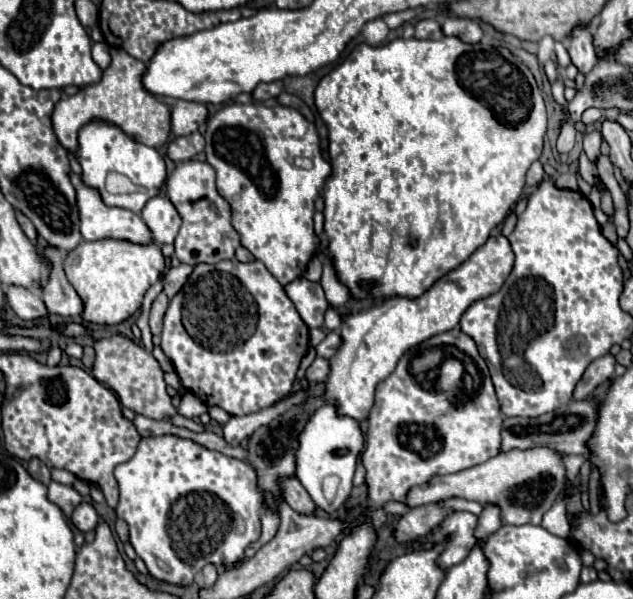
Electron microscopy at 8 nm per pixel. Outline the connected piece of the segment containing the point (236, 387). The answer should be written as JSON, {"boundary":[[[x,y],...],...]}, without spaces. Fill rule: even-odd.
{"boundary":[[[229,259],[229,261],[219,261],[215,265],[197,265],[193,269],[193,273],[189,275],[187,283],[183,285],[183,289],[171,299],[169,309],[165,313],[163,319],[163,333],[161,333],[161,349],[165,351],[165,355],[171,359],[183,387],[187,391],[191,391],[193,395],[197,395],[205,405],[217,405],[221,409],[225,409],[229,415],[249,415],[249,413],[257,413],[269,405],[273,405],[275,401],[279,401],[281,397],[285,397],[285,393],[291,391],[295,373],[299,369],[299,363],[307,351],[307,343],[309,343],[309,329],[303,323],[303,319],[299,317],[297,309],[293,307],[291,299],[287,297],[283,285],[265,269],[265,265],[261,265],[261,261],[251,261],[251,263],[241,263],[237,259]]]}

